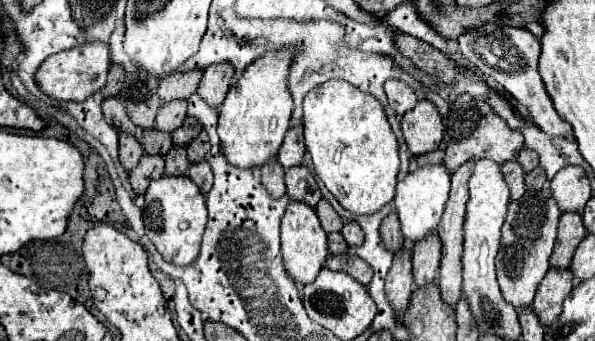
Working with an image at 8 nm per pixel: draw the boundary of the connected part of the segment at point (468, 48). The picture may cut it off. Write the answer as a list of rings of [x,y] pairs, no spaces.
[[[494,23],[482,25],[482,29],[470,31],[460,35],[458,39],[462,55],[484,73],[490,81],[496,81],[504,91],[508,91],[520,105],[530,111],[532,121],[542,127],[548,135],[562,135],[572,137],[572,127],[564,123],[552,107],[552,99],[548,97],[542,77],[538,73],[538,59],[540,59],[540,41],[526,29],[516,27],[500,27]]]

